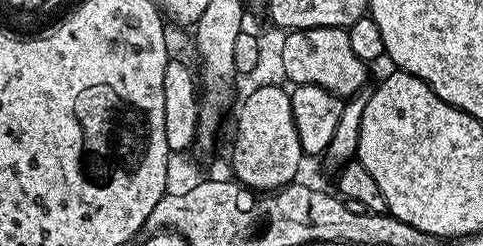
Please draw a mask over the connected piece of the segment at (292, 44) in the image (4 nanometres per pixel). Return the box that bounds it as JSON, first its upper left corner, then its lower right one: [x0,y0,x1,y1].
[283,27,367,97]

